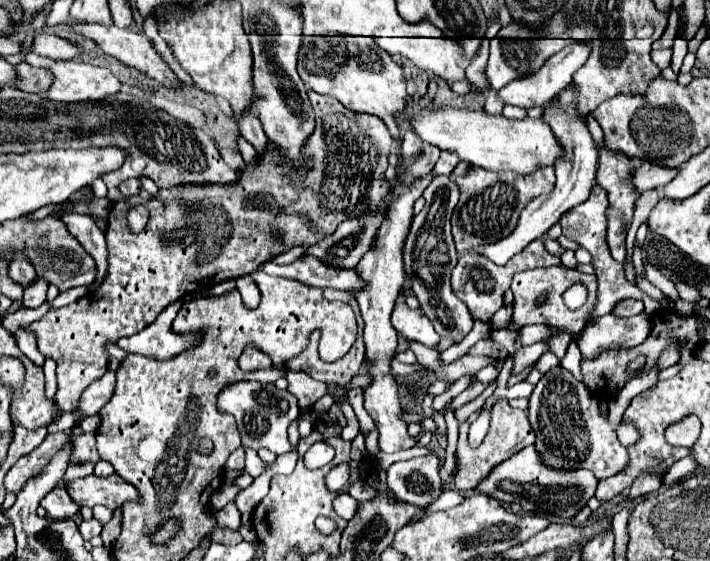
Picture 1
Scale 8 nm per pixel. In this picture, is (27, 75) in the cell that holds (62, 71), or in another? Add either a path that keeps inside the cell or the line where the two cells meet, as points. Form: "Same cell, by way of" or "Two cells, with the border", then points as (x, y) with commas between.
Two cells, with the border (15, 67), (18, 64), (20, 64), (20, 62), (27, 62), (31, 66), (49, 70), (53, 78), (49, 90), (45, 93), (45, 95)

